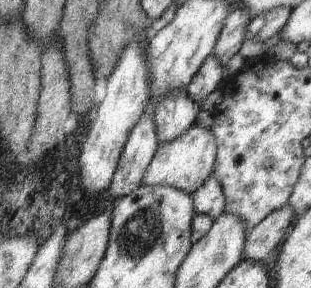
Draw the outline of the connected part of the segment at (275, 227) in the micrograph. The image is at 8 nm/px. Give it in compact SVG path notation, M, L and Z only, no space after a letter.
M287 203L281 209L272 211L246 235L242 251L243 260L263 262L263 259L283 242L293 221L294 211Z

